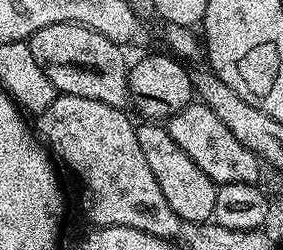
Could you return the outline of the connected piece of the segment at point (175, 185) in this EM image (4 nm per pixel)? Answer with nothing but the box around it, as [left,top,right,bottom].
[137,123,217,221]

